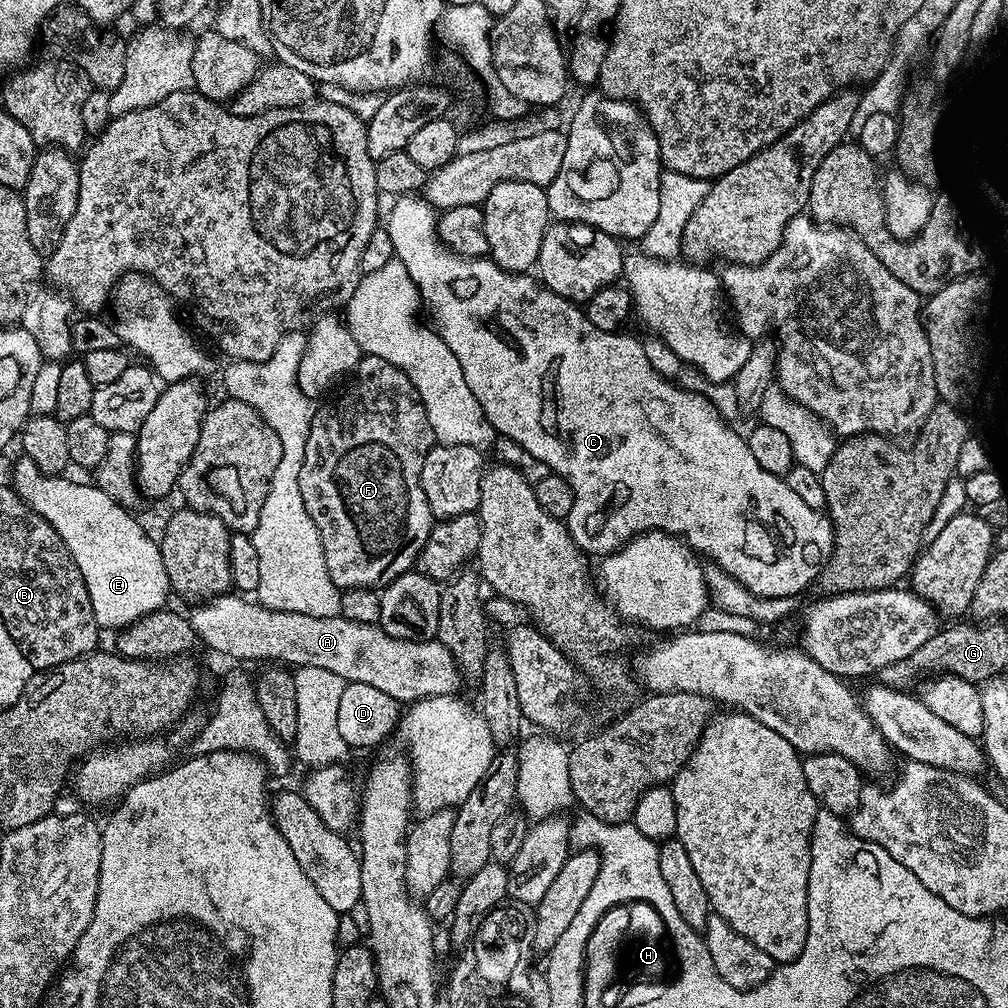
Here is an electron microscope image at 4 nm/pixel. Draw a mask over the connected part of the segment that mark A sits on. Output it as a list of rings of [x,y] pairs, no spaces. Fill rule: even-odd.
[[[240,594],[215,596],[195,606],[190,621],[199,643],[229,656],[232,662],[268,660],[264,662],[321,667],[349,684],[366,682],[366,686],[374,686],[374,690],[382,690],[382,694],[390,694],[390,698],[401,702],[451,696],[462,681],[454,658],[437,639],[399,640],[375,624],[350,622],[342,615],[311,617],[296,612],[275,612]]]

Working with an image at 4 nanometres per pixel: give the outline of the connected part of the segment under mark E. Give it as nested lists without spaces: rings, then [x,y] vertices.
[[[25,456],[13,463],[11,487],[13,492],[24,503],[28,504],[40,517],[50,522],[54,530],[70,550],[71,557],[82,570],[82,578],[86,582],[86,590],[90,594],[90,606],[94,610],[94,618],[101,629],[121,630],[136,619],[163,609],[169,602],[170,587],[166,569],[162,562],[159,543],[146,534],[134,514],[106,494],[95,484],[84,484],[65,475],[46,475],[38,470],[34,462]]]

